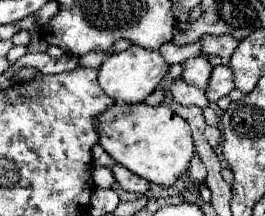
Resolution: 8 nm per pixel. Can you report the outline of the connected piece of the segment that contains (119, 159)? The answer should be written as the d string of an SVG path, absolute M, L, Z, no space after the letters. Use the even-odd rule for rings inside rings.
M115 104L97 116L95 128L99 132L99 144L117 164L161 186L175 184L187 172L195 152L189 124L167 104Z

